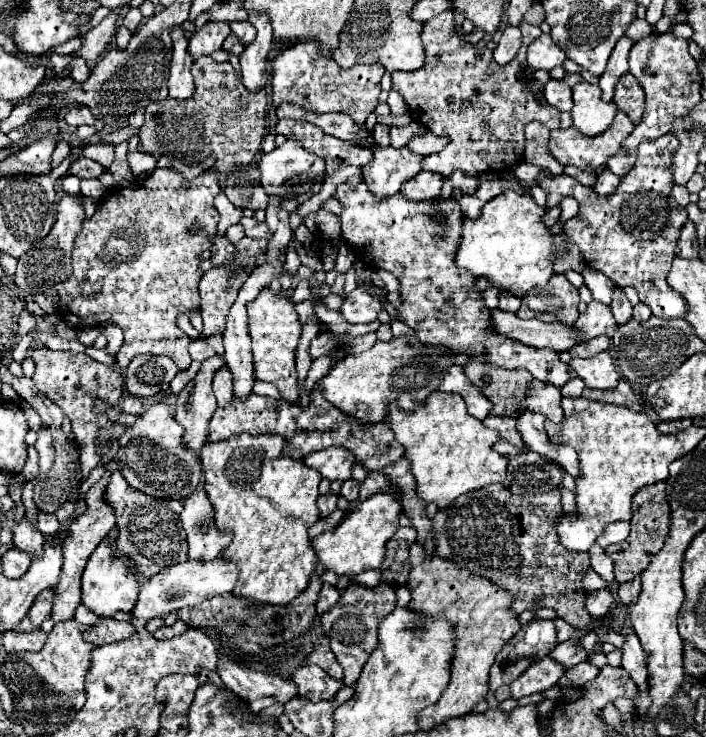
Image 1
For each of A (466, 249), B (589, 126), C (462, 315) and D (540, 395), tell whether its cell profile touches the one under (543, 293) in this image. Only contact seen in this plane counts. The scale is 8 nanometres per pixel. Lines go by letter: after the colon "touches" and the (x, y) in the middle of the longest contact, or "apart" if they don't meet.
A: touches (537, 285)
B: apart
C: apart
D: apart

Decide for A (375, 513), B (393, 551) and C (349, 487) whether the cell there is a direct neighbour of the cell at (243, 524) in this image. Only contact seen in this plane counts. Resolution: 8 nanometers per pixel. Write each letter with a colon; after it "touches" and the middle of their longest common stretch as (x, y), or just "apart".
A: touches (313, 550)
B: apart
C: apart

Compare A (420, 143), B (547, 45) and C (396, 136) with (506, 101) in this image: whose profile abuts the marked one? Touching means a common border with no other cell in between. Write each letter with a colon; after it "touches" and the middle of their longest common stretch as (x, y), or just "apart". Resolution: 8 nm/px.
A: touches (439, 134)
B: touches (526, 51)
C: touches (421, 123)

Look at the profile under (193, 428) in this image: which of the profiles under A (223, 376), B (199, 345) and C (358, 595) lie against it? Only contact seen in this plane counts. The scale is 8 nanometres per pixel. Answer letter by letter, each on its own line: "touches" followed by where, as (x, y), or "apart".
A: touches (212, 387)
B: touches (208, 358)
C: apart

